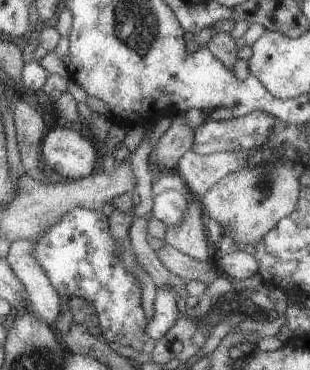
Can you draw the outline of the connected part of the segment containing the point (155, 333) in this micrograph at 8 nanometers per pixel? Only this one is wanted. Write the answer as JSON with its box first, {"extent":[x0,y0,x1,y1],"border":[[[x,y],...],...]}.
{"extent":[144,285,180,344],"border":[[[170,285],[162,287],[155,296],[155,313],[144,334],[147,336],[147,344],[153,344],[155,340],[162,338],[168,329],[178,320],[180,312],[176,307],[177,293]]]}

